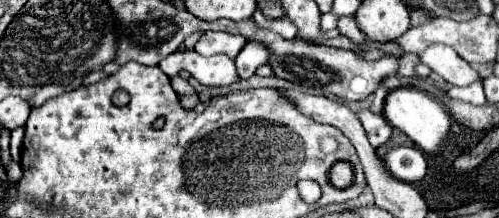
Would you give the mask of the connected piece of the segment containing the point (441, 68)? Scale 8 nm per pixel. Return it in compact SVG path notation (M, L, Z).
M431 45L419 57L421 63L429 65L437 75L441 75L451 85L467 87L475 81L481 81L479 73L447 45Z

